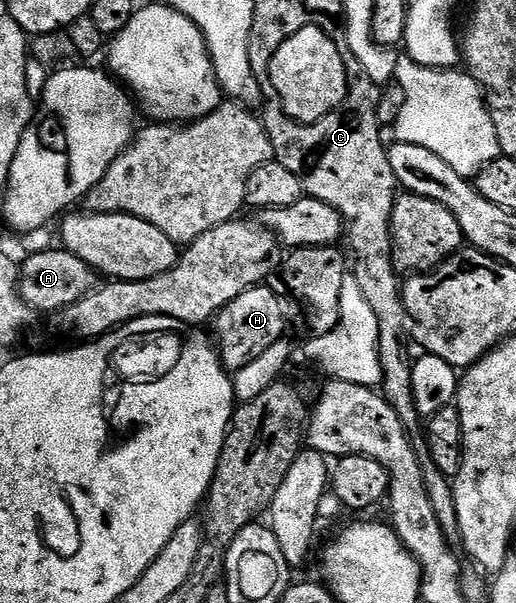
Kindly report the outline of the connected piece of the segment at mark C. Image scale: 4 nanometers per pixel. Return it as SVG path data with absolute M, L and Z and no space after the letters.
M344 51L343 60L347 66L347 96L331 113L312 124L298 124L286 116L278 102L267 102L262 105L261 119L278 164L297 174L304 193L310 199L333 206L333 210L337 210L346 221L345 232L349 240L351 236L351 252L355 255L353 274L357 278L357 286L361 286L361 294L365 294L365 302L369 302L379 323L377 347L379 365L383 371L381 395L389 402L389 406L393 406L393 410L397 410L397 418L401 418L411 438L421 474L425 478L429 502L433 502L433 514L437 514L437 522L441 524L447 543L455 546L460 543L455 490L449 477L437 470L429 454L427 437L421 431L421 417L414 402L412 361L407 360L407 348L403 345L405 325L408 323L407 311L403 305L401 276L395 271L391 258L391 215L394 212L397 185L393 166L389 166L388 145L383 144L379 137L381 125L375 113L381 88L373 82L373 78L369 78L369 74L365 74L361 62L357 62L351 52Z

